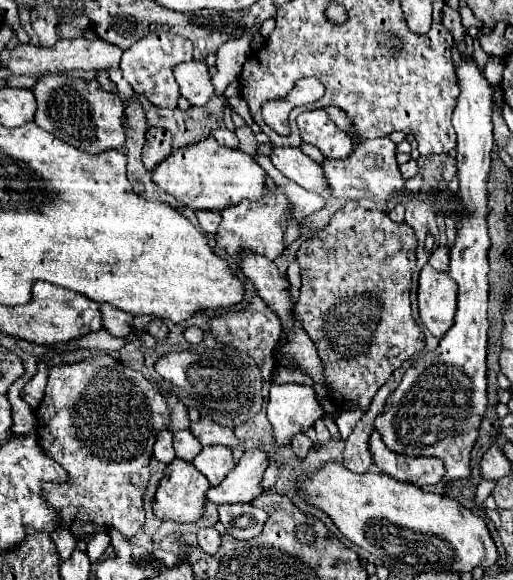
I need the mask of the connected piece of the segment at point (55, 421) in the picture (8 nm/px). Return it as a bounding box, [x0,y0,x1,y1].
[35,354,189,540]

